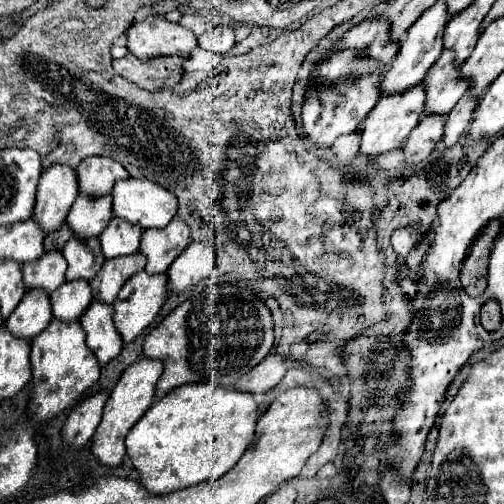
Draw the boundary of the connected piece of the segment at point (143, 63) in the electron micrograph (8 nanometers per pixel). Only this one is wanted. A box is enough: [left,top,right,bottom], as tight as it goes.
[113,54,187,90]

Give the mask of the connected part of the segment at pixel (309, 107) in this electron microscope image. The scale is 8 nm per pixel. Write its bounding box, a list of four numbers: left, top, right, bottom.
[303,48,389,146]

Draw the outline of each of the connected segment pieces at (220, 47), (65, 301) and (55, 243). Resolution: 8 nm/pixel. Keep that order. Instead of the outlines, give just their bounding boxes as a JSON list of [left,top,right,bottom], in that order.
[[197,26,235,54],[51,280,91,320],[45,224,73,250]]

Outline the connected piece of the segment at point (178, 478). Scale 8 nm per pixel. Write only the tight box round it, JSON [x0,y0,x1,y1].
[125,382,261,494]

